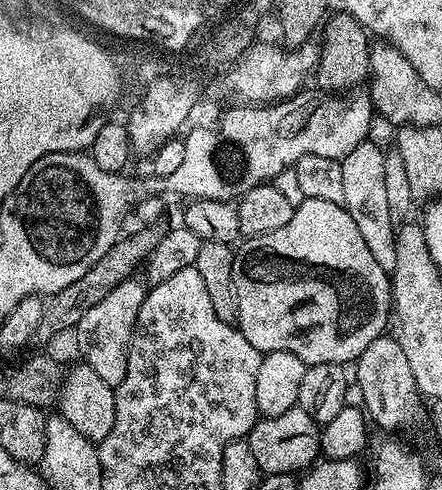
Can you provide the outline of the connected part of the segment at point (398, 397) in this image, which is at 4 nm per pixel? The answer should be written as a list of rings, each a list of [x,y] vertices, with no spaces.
[[[389,337],[371,340],[371,344],[367,344],[367,348],[363,348],[363,352],[355,359],[355,385],[359,392],[363,392],[363,410],[372,425],[382,426],[385,430],[397,430],[416,416],[419,391],[398,339]]]

